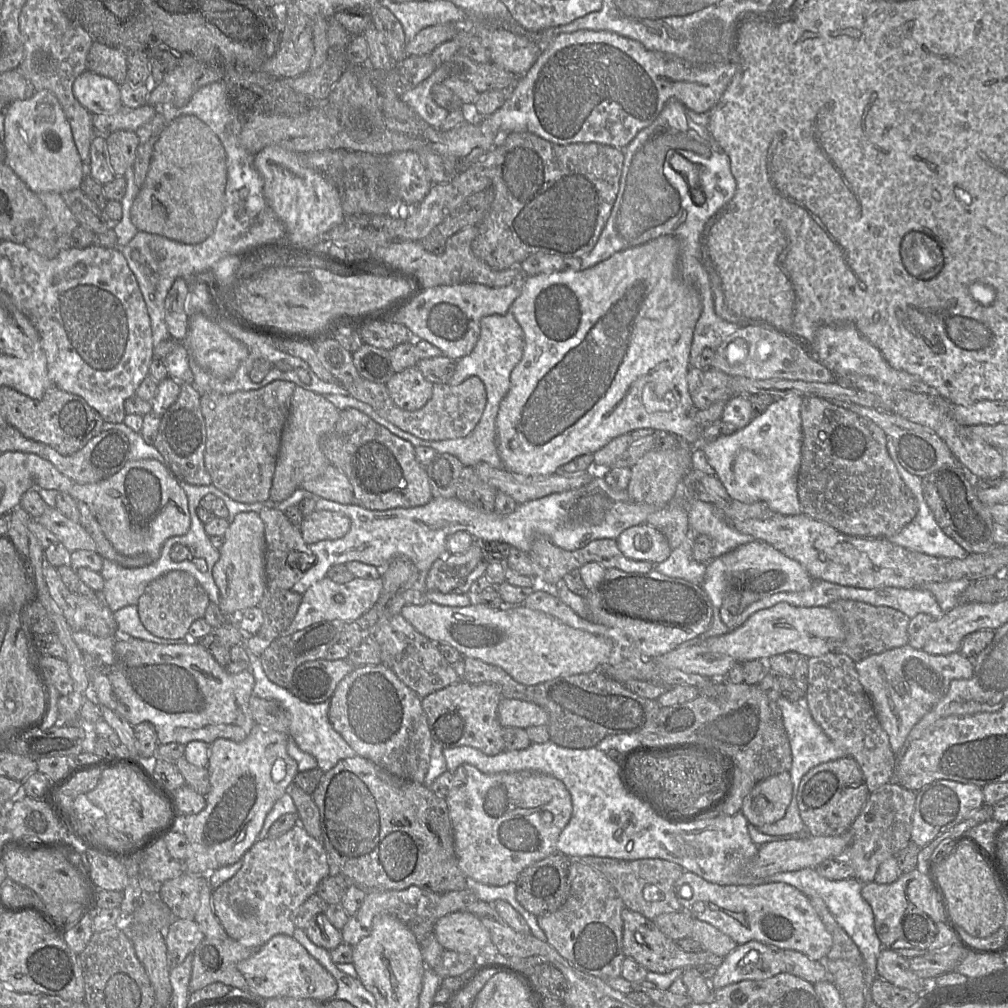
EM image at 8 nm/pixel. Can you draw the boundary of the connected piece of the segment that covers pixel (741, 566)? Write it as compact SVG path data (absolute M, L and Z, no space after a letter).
M753 541L736 547L722 555L726 568L726 592L720 616L724 624L733 626L737 617L751 603L779 592L796 592L808 589L813 579L802 565L787 557L770 544Z

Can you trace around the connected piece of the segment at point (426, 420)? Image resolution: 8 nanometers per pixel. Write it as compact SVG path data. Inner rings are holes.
M471 376L471 377L467 378L467 379L465 379L462 383L460 383L460 384L458 384L458 385L455 385L455 386L454 386L454 385L447 384L447 383L435 383L435 384L433 384L433 392L432 392L431 398L427 401L427 403L426 403L423 407L421 407L421 408L419 408L419 409L417 409L417 410L414 410L414 411L406 411L406 410L403 410L403 409L399 408L398 406L396 406L395 403L393 402L393 400L391 399L391 397L390 397L390 395L389 395L389 393L388 393L388 391L387 391L387 388L386 388L386 386L385 386L384 384L378 384L378 383L369 381L369 380L367 380L367 379L361 379L359 382L353 382L353 383L352 383L351 385L349 385L348 387L343 386L343 385L342 385L340 382L338 382L337 380L336 380L336 381L333 381L333 382L329 382L329 383L334 383L334 384L337 384L337 385L342 386L344 389L347 390L348 395L352 396L353 398L355 398L355 399L357 399L357 400L359 400L359 401L361 401L361 402L364 402L364 403L369 404L369 405L373 408L373 410L374 410L379 416L381 416L382 418L384 418L385 420L387 420L387 421L389 421L389 422L391 422L392 424L394 424L395 426L397 426L398 428L400 428L401 430L403 430L403 431L405 431L405 432L408 432L408 433L410 433L410 434L412 434L412 435L414 435L414 436L416 436L416 437L418 437L418 438L420 438L420 439L428 440L428 441L438 441L438 440L454 439L454 438L460 438L460 437L467 436L467 435L475 428L475 426L476 426L477 423L479 422L479 420L480 420L480 418L481 418L481 415L482 415L482 413L483 413L483 410L484 410L484 408L485 408L485 404L486 404L486 391L485 391L485 386L484 386L483 382L482 382L478 377L476 377L476 376Z

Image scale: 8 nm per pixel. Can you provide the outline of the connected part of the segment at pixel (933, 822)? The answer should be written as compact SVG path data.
M951 780L933 781L916 792L912 819L911 841L923 848L940 834L948 831L984 805L981 787Z

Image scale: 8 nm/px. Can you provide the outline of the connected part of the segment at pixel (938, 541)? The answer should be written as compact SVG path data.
M888 440L887 442L887 447L889 454L896 465L899 475L901 476L906 486L913 493L918 503L918 513L914 517L914 519L900 532L887 539L896 545L931 556L958 559L967 557L969 555L968 552L959 544L957 544L952 538L947 536L935 520L934 514L929 508L923 495L922 478L917 475L911 474L901 465L896 456L895 448L890 440Z

